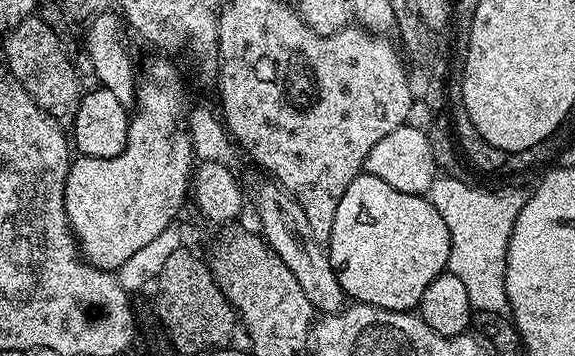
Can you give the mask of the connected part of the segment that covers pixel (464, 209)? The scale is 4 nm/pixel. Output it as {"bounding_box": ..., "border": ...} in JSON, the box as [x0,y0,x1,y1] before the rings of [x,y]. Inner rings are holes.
{"bounding_box":[427,176,527,313],"border":[[[438,176],[427,197],[438,208],[438,216],[446,220],[450,228],[450,256],[447,273],[458,276],[470,295],[473,311],[505,313],[508,310],[506,296],[506,252],[512,239],[514,220],[526,204],[527,189],[483,190],[472,182]]]}

